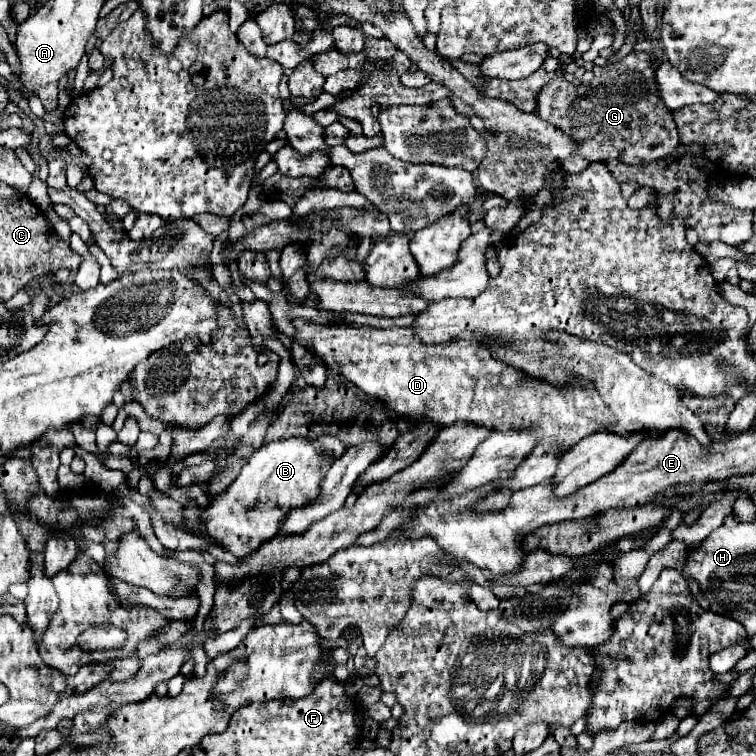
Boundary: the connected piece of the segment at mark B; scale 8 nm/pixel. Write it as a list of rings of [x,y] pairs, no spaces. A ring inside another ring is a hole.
[[[289,437],[267,443],[247,459],[239,477],[227,487],[225,493],[215,497],[215,503],[205,513],[199,513],[195,507],[185,511],[189,529],[193,531],[201,527],[233,555],[247,557],[259,545],[277,535],[281,517],[285,517],[293,505],[317,499],[317,493],[321,493],[321,481],[333,461],[333,451],[325,447],[315,449],[309,437]]]

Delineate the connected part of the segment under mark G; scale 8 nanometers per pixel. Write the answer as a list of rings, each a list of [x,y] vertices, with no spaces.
[[[631,51],[625,59],[617,63],[609,63],[605,67],[595,65],[593,67],[593,81],[589,85],[573,85],[565,79],[549,81],[537,95],[537,115],[545,119],[547,123],[563,129],[571,137],[575,137],[581,143],[579,155],[587,157],[591,161],[607,161],[617,159],[625,165],[649,165],[657,159],[671,157],[681,139],[677,125],[673,121],[673,113],[661,105],[661,97],[657,97],[657,79],[655,79],[657,63],[649,53],[635,53]]]

